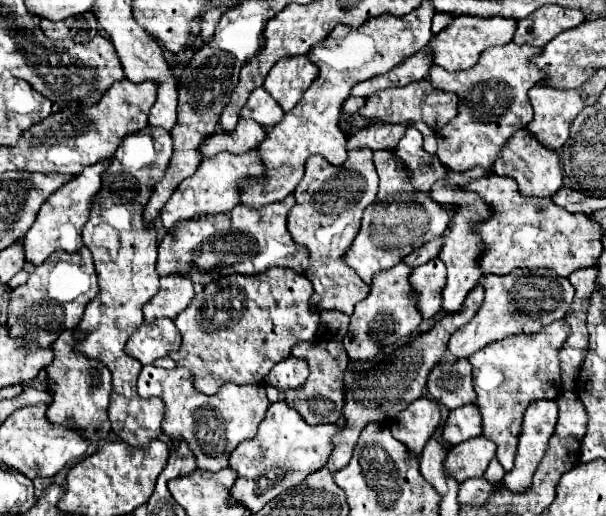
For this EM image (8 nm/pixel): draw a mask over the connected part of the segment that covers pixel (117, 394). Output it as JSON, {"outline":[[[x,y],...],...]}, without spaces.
{"outline":[[[146,127],[142,133],[132,133],[124,137],[108,169],[102,175],[102,191],[98,193],[90,219],[84,225],[82,239],[90,249],[94,267],[98,273],[100,293],[86,307],[84,317],[76,331],[86,337],[78,341],[76,351],[102,361],[112,373],[112,393],[108,417],[112,431],[132,447],[148,447],[152,439],[162,435],[164,403],[156,399],[142,399],[136,391],[136,379],[142,369],[140,361],[124,353],[128,337],[144,321],[142,305],[150,301],[160,289],[160,275],[156,271],[158,241],[154,227],[144,221],[144,207],[152,195],[156,181],[164,177],[172,155],[172,137],[166,129]]]}

